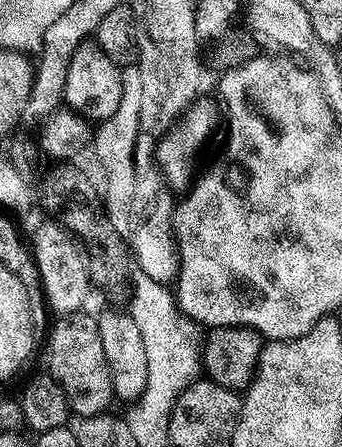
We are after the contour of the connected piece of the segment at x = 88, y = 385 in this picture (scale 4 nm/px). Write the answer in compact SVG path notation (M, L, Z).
M86 313L61 315L58 323L49 327L50 347L46 350L46 362L50 365L48 373L65 392L71 415L78 418L107 413L111 409L110 402L115 401L112 372L108 360L104 360L104 347L100 344L98 319L93 313Z

